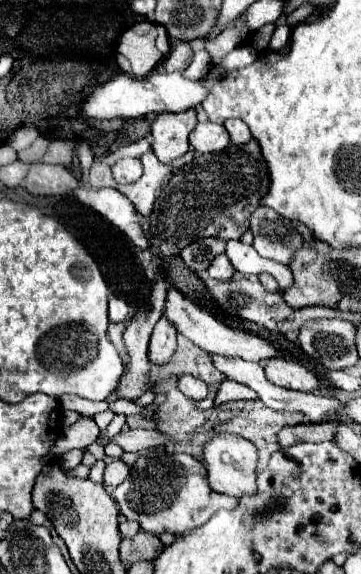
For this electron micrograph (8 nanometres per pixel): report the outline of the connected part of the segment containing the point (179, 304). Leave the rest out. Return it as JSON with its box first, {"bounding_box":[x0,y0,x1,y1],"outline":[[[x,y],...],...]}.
{"bounding_box":[164,288,282,362],"outline":[[[170,288],[168,290],[168,296],[166,296],[166,306],[164,306],[164,314],[168,316],[168,320],[172,320],[172,324],[176,326],[176,330],[180,334],[184,334],[186,338],[190,338],[196,346],[200,346],[202,350],[210,352],[210,354],[220,354],[220,356],[238,356],[238,358],[244,358],[244,360],[254,360],[254,362],[260,362],[260,360],[266,360],[266,358],[274,358],[274,356],[280,356],[282,352],[268,340],[256,336],[256,334],[250,334],[250,332],[242,332],[242,330],[234,330],[226,324],[222,324],[220,320],[216,320],[210,312],[202,310],[200,306],[196,306],[194,302],[190,302],[186,296],[182,296],[176,288]]]}

